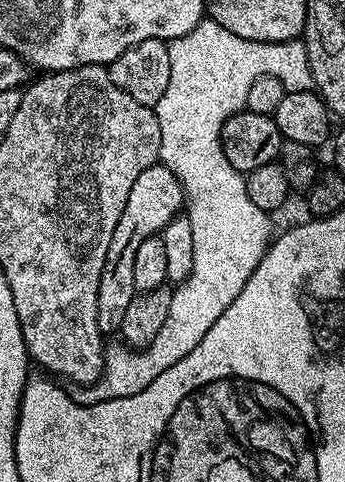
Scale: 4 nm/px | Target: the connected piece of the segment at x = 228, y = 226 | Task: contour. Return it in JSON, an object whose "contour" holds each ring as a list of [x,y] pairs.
{"contour":[[[204,19],[193,27],[187,35],[173,39],[167,46],[169,51],[169,87],[165,87],[165,95],[153,106],[155,118],[159,124],[161,147],[159,161],[177,179],[183,188],[185,198],[185,215],[193,223],[193,269],[189,271],[186,281],[174,286],[169,315],[165,315],[165,324],[157,331],[157,339],[144,349],[132,349],[126,344],[118,343],[103,354],[103,374],[90,387],[78,390],[78,400],[84,403],[108,401],[118,397],[137,395],[137,391],[145,391],[161,371],[169,371],[177,359],[181,359],[201,339],[205,339],[205,331],[217,323],[217,319],[241,295],[241,287],[253,275],[257,263],[267,254],[267,247],[273,240],[271,233],[272,218],[261,207],[253,207],[253,199],[247,194],[247,178],[225,159],[225,151],[221,147],[221,127],[234,113],[243,112],[247,104],[249,86],[253,79],[261,79],[261,75],[273,75],[281,79],[281,83],[289,93],[312,91],[315,89],[313,71],[309,71],[309,55],[307,44],[302,39],[294,41],[250,41],[241,39],[241,35],[233,35],[233,31],[225,31],[216,21]]]}

